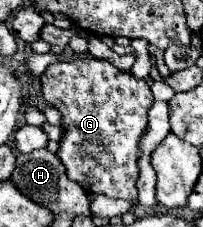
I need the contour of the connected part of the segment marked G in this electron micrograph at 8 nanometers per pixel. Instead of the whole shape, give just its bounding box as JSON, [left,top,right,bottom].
[43,60,153,204]

